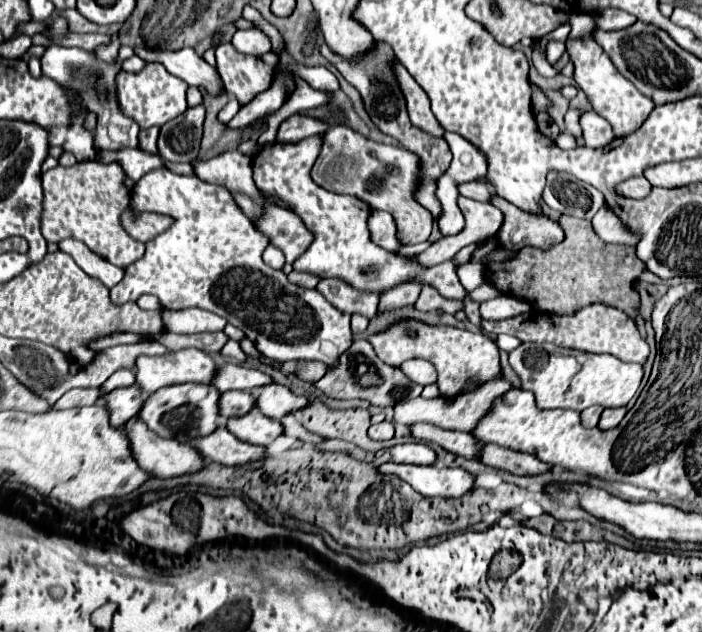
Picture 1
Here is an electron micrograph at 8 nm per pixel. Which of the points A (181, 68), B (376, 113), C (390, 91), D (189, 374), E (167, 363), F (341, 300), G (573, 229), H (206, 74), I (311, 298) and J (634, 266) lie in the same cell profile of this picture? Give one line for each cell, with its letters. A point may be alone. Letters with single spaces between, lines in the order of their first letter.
A H
B C
D E
F
G J
I

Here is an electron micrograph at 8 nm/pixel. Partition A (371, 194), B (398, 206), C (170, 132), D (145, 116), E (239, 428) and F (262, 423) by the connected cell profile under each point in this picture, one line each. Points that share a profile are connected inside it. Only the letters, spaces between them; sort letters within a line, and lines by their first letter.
A B
C
D
E F

